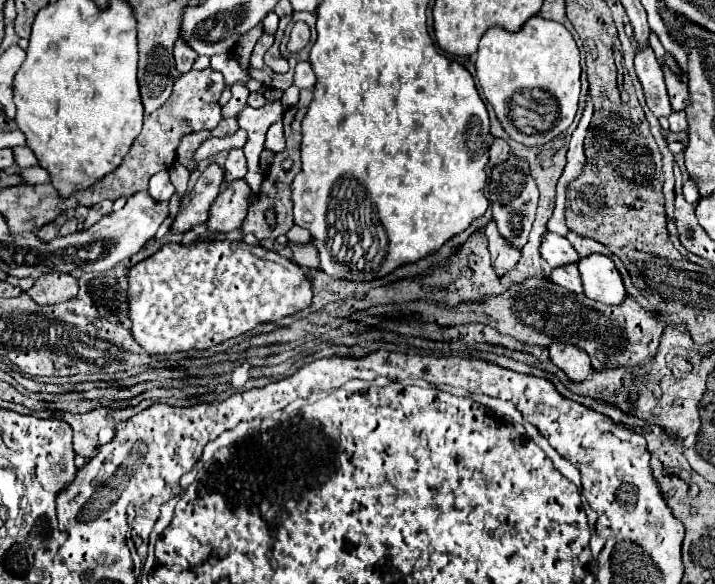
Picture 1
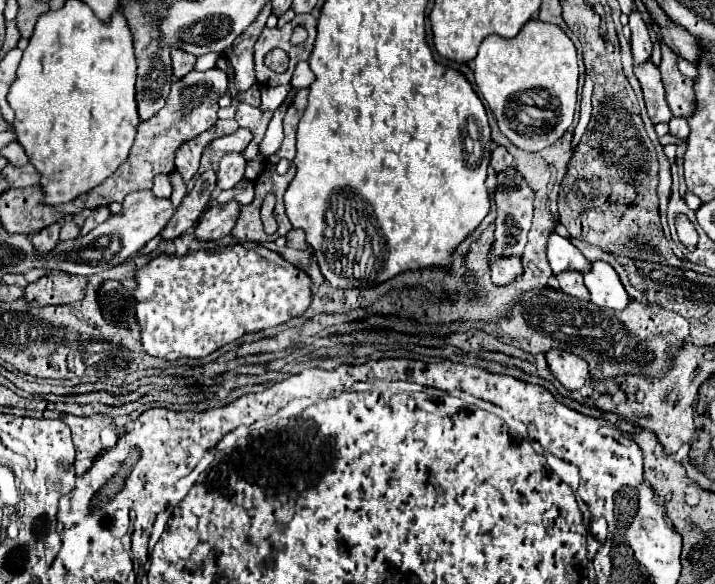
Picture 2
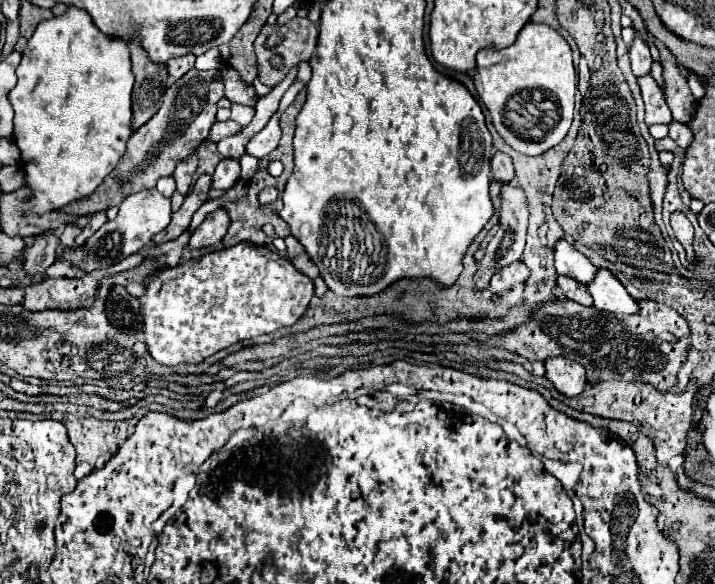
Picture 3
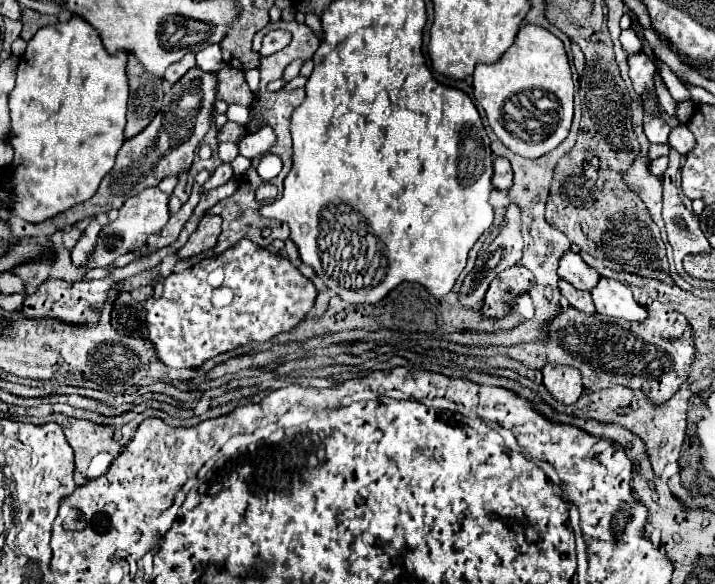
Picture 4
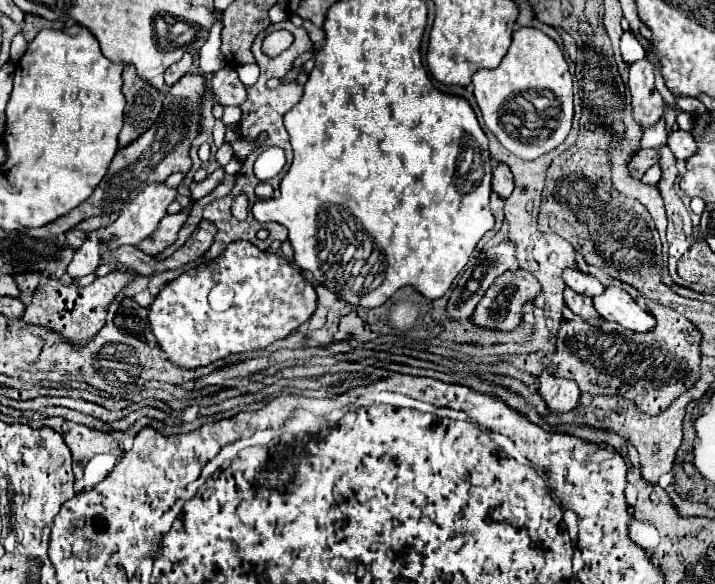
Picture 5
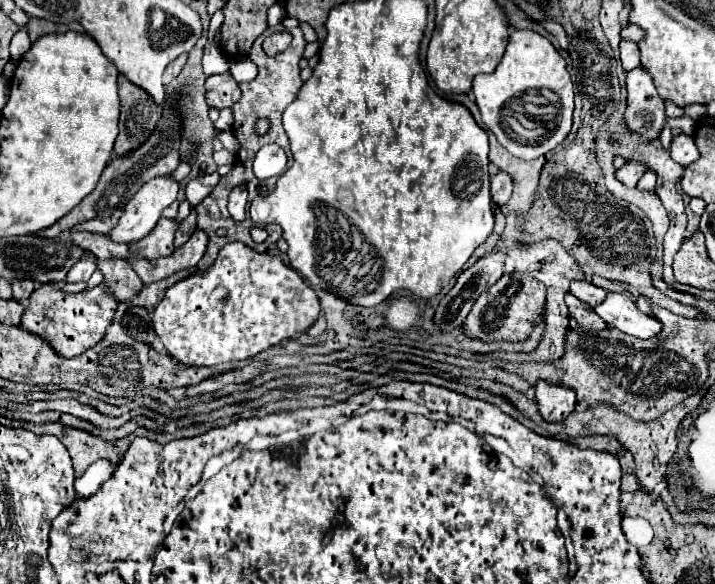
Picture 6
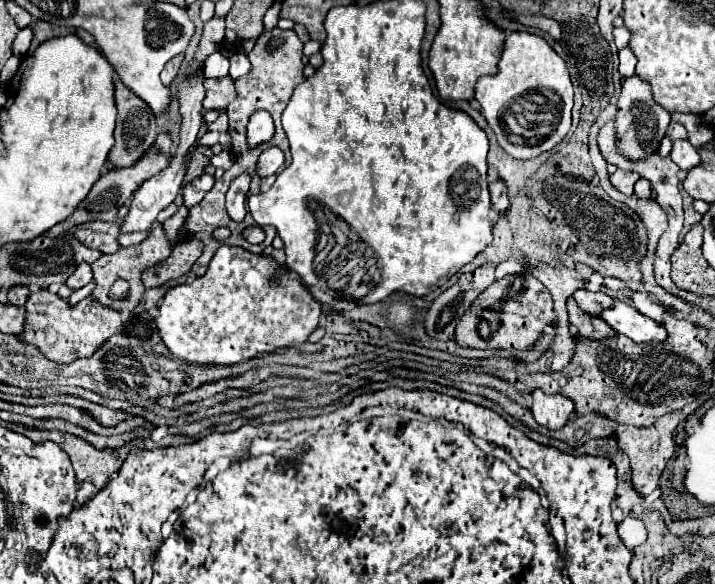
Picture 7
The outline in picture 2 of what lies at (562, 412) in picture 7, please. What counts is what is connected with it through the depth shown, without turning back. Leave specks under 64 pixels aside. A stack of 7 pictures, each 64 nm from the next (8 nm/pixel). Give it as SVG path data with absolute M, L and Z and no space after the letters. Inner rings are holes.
M552 350L546 354L546 362L548 368L552 372L552 376L566 388L566 390L580 390L588 378L588 364L570 354L570 352L562 352L562 350Z

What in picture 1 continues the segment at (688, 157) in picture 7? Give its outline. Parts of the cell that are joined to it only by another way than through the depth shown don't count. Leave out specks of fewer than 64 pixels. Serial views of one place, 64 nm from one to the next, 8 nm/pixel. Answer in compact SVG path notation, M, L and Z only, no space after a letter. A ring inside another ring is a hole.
M672 112L668 116L668 120L670 120L670 132L686 132L688 130L688 122L686 122L684 112Z

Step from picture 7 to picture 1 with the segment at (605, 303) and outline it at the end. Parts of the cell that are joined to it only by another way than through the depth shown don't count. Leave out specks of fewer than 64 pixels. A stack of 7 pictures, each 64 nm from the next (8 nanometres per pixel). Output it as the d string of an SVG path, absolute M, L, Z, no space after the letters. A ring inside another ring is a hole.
M552 232L544 234L540 254L550 264L550 268L560 268L566 264L578 264L580 262L580 256L572 248L572 244L564 236L552 234Z

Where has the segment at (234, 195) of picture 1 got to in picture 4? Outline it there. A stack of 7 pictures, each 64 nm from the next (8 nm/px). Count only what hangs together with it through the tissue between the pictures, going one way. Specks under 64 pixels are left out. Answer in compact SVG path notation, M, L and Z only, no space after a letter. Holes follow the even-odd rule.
M204 216L196 228L196 232L188 238L188 242L178 250L178 258L190 258L200 252L210 250L216 244L216 238L220 234L220 216Z

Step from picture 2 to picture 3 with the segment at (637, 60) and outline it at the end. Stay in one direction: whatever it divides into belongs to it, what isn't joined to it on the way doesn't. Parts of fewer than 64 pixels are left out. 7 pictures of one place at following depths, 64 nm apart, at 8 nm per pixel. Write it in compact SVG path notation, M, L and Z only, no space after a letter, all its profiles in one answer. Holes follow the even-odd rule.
M636 36L634 44L630 48L630 62L632 62L632 74L636 78L642 78L642 76L650 74L650 68L652 68L650 48L648 48L648 44L644 44L640 40L640 36Z

